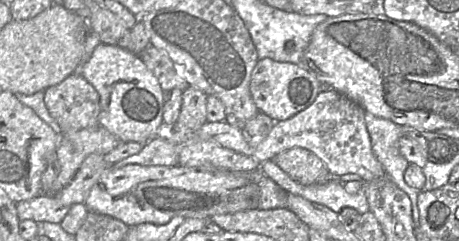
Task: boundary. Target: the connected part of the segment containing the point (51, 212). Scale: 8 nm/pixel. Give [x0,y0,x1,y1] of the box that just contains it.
[16,194,70,223]

